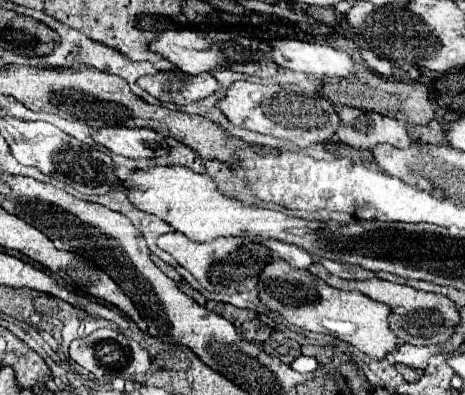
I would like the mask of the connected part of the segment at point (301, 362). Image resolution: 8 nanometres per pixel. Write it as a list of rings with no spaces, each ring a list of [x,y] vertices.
[[[299,356],[291,366],[293,366],[297,372],[301,372],[301,374],[309,374],[309,372],[315,372],[315,370],[319,368],[317,360],[315,360],[315,358],[309,358],[309,356]]]

